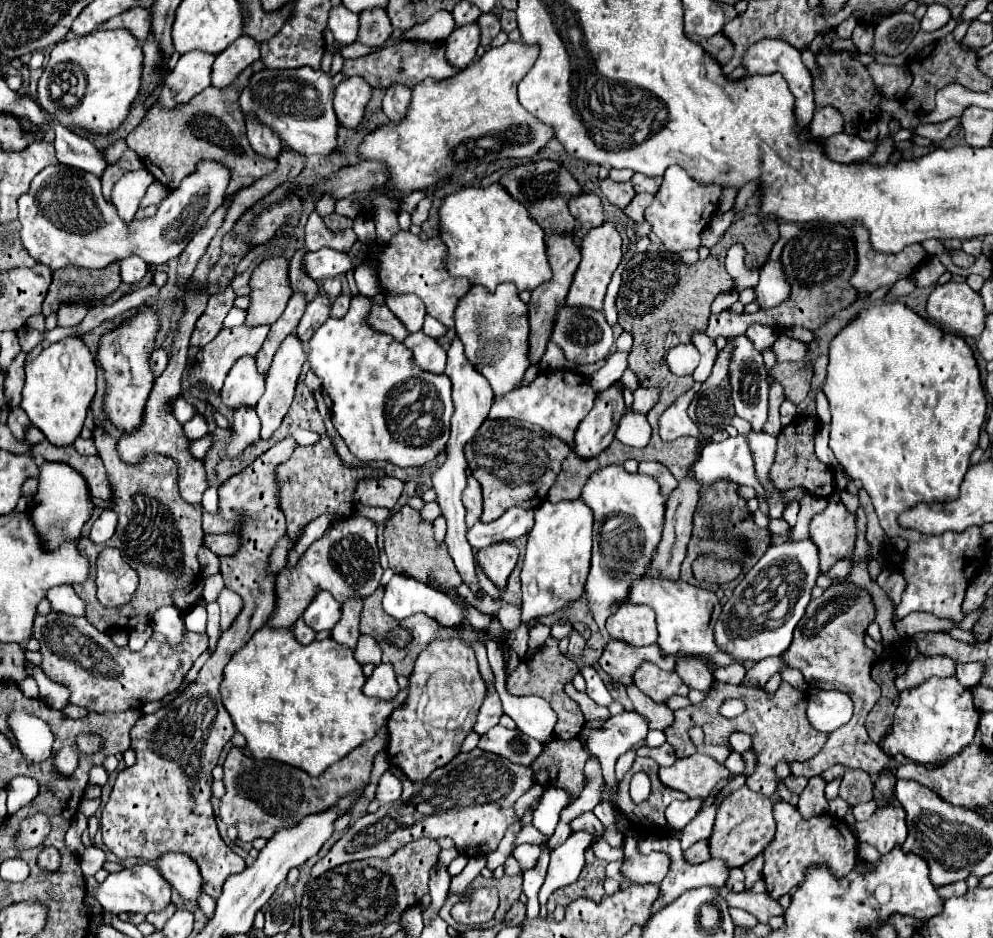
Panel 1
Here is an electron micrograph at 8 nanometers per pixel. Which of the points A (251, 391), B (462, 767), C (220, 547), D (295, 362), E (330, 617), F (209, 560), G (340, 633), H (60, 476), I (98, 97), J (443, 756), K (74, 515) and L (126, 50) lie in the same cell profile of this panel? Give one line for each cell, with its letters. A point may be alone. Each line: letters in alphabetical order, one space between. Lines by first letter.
A
B
C
D
E
F
G
H K
I L
J

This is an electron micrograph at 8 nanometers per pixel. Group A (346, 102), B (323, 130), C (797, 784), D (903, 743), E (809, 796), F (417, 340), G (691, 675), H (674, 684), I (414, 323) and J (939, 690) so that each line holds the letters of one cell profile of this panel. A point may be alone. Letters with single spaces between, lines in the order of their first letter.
A
B
C
D J
E
F
G
H
I

